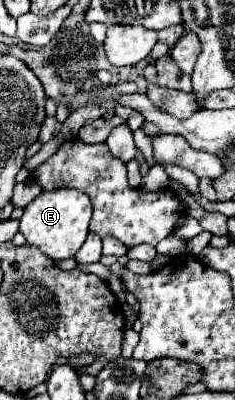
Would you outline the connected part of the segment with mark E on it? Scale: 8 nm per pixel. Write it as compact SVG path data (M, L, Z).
M58 188L54 192L42 192L24 208L24 216L20 218L20 232L26 236L28 244L38 246L52 260L64 260L72 258L86 240L90 216L92 204L84 192L72 188Z

